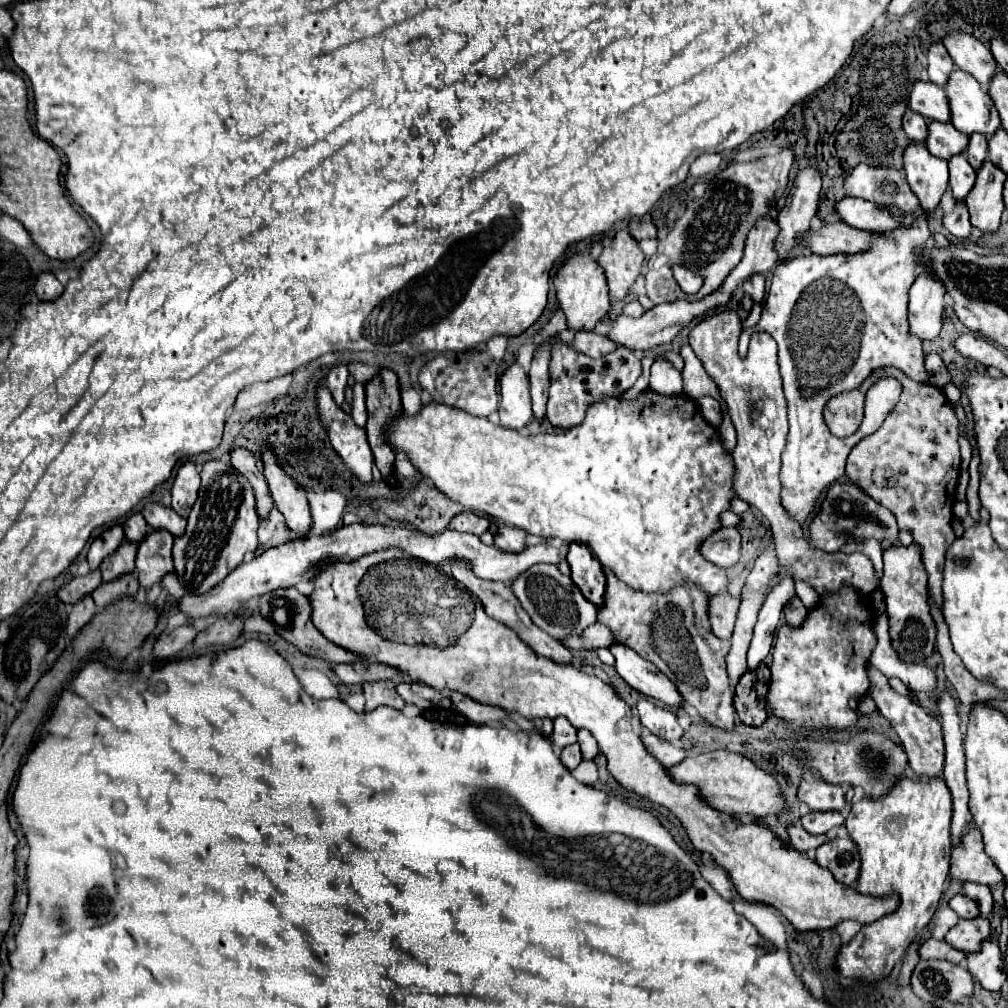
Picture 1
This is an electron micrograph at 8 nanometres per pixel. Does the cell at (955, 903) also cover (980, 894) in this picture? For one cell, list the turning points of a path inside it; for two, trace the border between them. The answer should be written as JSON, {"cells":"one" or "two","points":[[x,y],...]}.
{"cells":"two","points":[[962,892],[965,895],[967,895],[967,897],[971,897],[971,899],[973,899],[973,901],[977,903],[980,909],[980,916]]}

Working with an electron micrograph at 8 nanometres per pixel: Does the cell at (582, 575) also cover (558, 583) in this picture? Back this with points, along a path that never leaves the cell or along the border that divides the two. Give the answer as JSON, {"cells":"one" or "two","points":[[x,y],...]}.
{"cells":"two","points":[[570,576],[575,585],[581,590],[581,593],[598,608]]}

